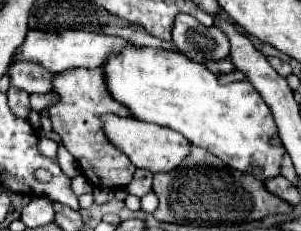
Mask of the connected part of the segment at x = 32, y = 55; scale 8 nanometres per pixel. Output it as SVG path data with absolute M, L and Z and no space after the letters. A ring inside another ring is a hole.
M30 30L24 44L16 52L16 60L38 60L46 70L58 74L70 68L100 68L106 64L106 60L120 52L122 48L132 46L132 42L118 38L118 36L108 36L100 32L86 32L86 30L66 30L66 32L40 32L40 30Z

